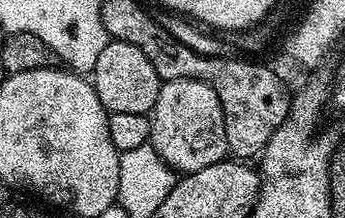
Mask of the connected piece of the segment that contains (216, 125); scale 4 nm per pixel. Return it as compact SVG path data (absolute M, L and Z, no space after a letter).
M170 79L161 82L158 101L152 107L150 118L150 145L173 172L189 175L206 169L208 165L223 163L229 158L224 106L216 90L208 83L197 79Z

